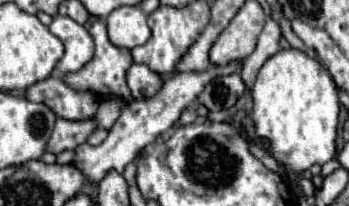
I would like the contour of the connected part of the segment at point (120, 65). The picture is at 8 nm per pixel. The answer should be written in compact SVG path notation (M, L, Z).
M95 20L93 26L89 28L89 34L95 40L95 56L81 70L63 74L63 82L69 84L77 92L93 92L95 96L99 96L99 100L105 100L109 96L131 100L131 92L129 92L127 82L125 82L125 72L129 70L129 66L133 62L131 56L129 56L129 50L113 46L109 42L109 38L107 38L107 26L105 26L103 20Z

